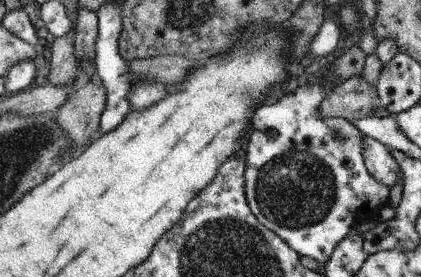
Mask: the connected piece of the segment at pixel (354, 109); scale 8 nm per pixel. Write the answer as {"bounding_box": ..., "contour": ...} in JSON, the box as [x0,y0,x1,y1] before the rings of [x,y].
{"bounding_box":[318,75,380,121],"contour":[[[362,75],[335,83],[321,102],[318,116],[321,119],[341,118],[355,121],[372,117],[375,108],[380,107],[376,88],[367,84]]]}

